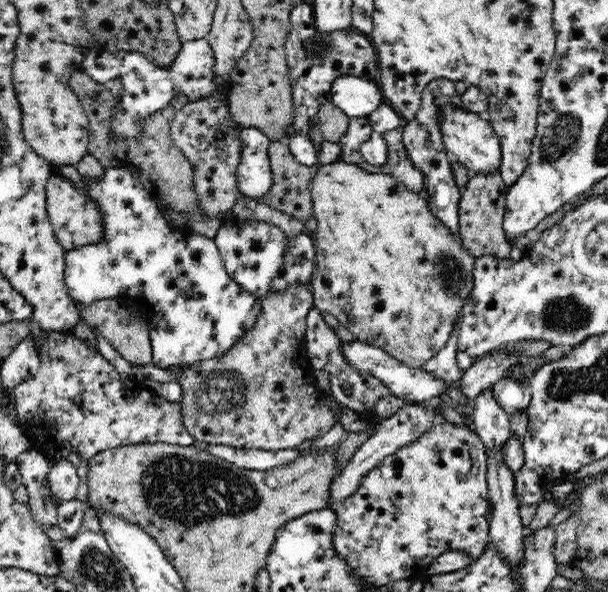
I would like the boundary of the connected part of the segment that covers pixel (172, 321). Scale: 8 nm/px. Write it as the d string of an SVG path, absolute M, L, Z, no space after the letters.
M59 165L55 167L55 174L67 179L78 191L95 201L105 225L101 240L65 250L64 283L76 306L85 308L101 299L126 297L148 307L152 363L162 369L176 365L186 368L198 361L222 357L238 343L238 338L254 329L260 317L261 301L228 275L215 241L189 230L170 228L160 213L159 202L133 173L124 168L110 168L103 171L101 178L86 182L74 166Z

